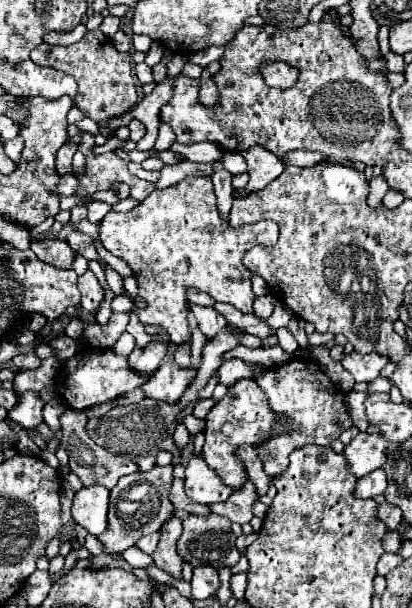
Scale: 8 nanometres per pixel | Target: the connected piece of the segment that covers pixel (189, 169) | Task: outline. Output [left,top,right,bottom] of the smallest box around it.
[155,160,213,189]

